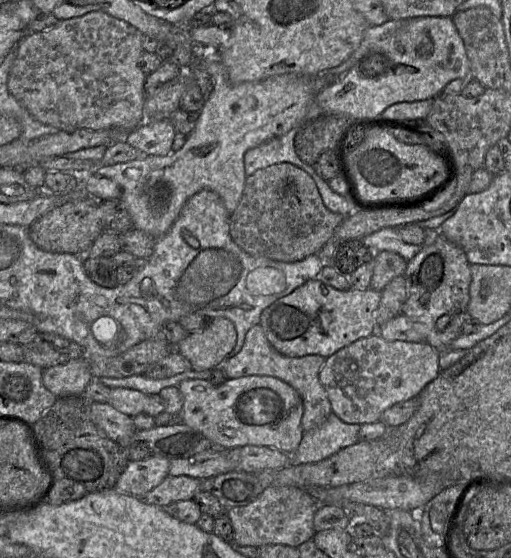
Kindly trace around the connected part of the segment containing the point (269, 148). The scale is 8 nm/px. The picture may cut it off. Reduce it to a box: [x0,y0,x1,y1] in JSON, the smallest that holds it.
[244,127,310,177]

